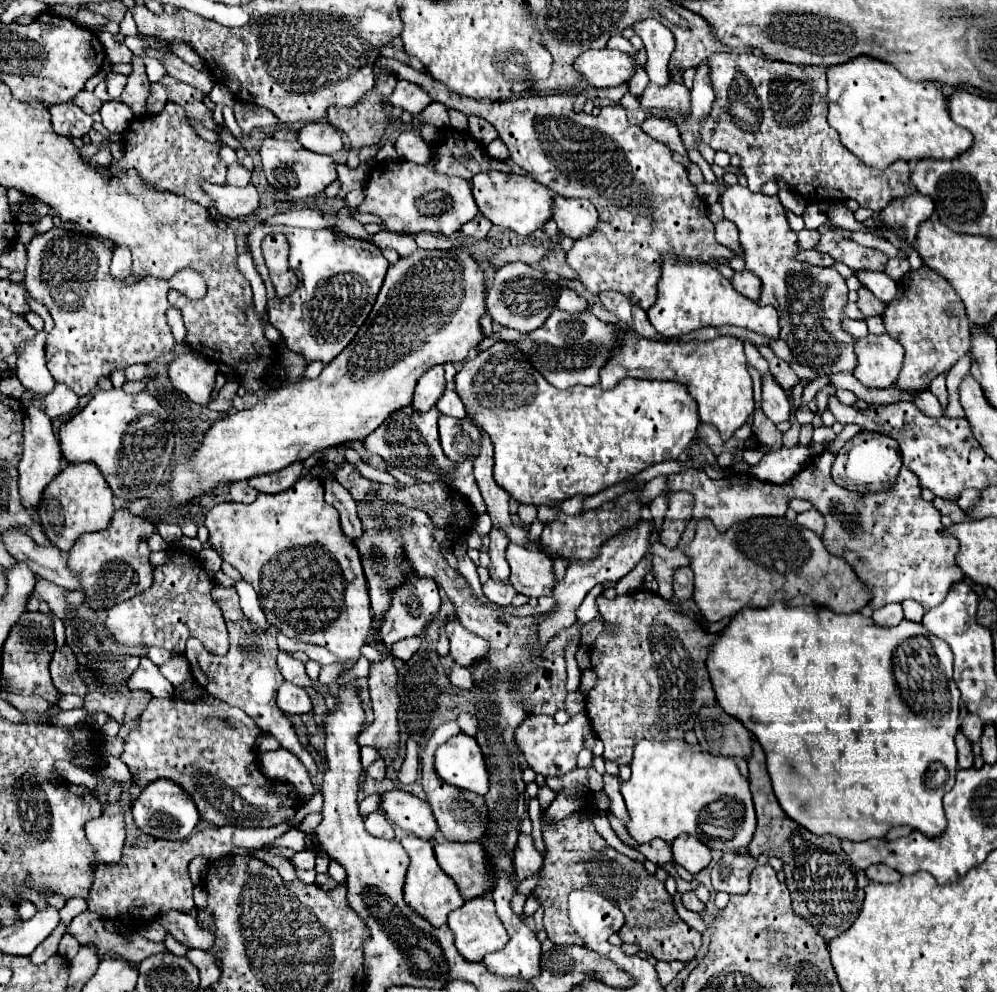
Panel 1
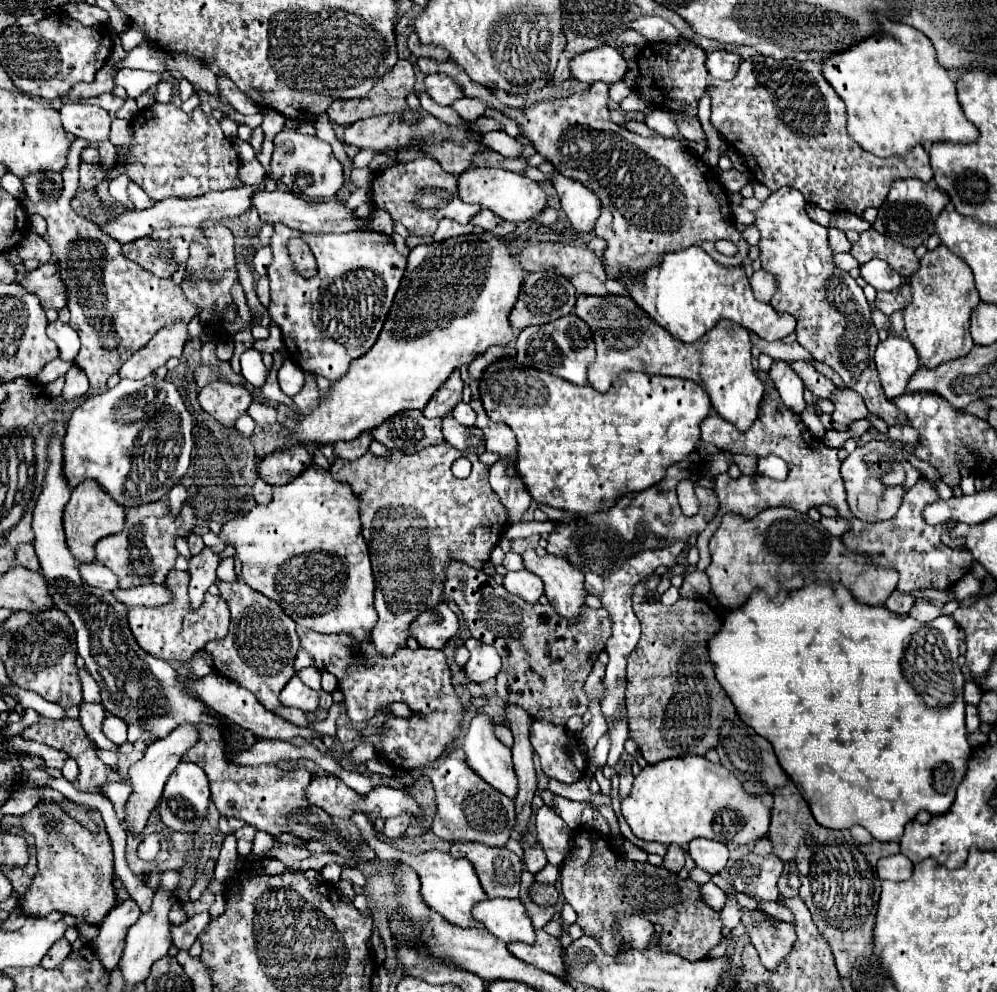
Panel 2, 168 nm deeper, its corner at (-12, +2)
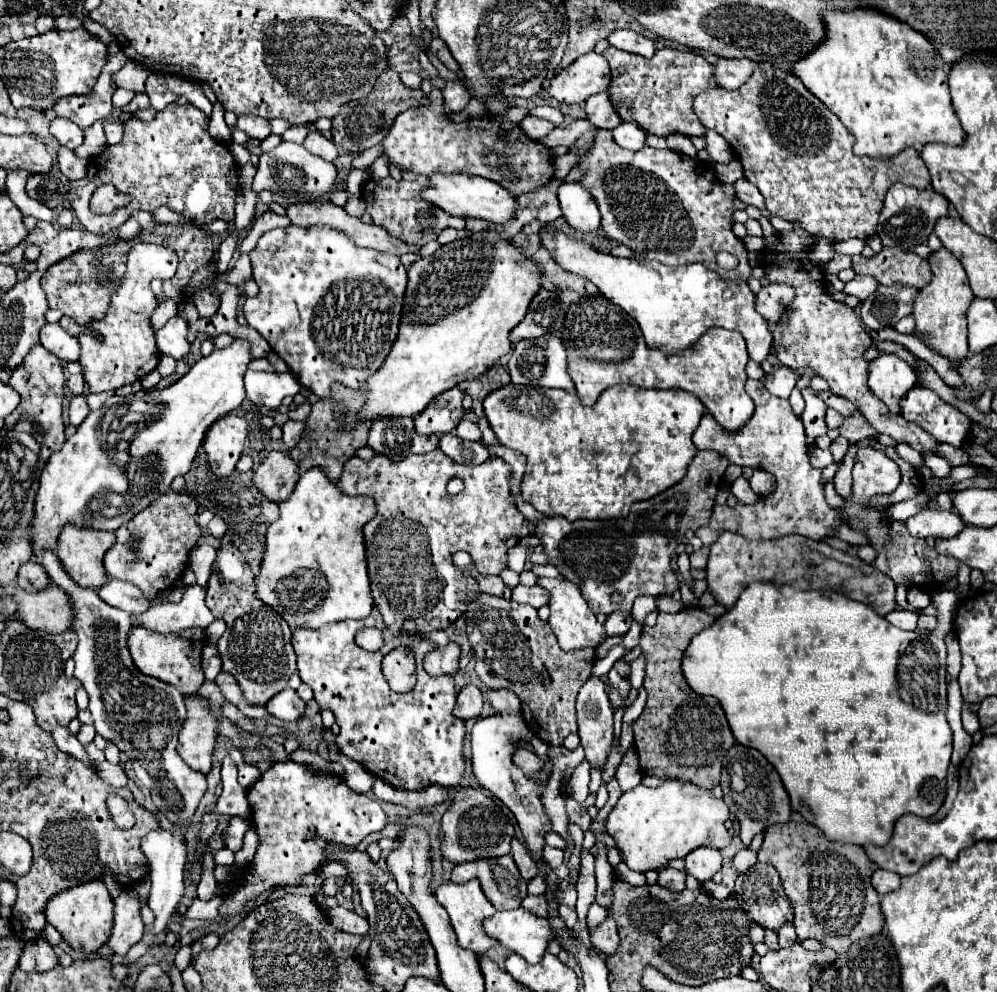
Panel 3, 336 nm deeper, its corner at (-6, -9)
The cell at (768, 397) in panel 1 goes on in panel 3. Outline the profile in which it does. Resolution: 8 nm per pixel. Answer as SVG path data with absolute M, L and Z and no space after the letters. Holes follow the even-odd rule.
M776 367L770 375L766 375L766 383L764 385L776 397L790 397L790 393L796 387L798 379L800 379L800 375L794 369Z

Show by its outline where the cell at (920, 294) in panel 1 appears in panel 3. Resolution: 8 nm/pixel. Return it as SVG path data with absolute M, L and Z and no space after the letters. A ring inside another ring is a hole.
M940 247L930 257L932 267L932 281L920 289L916 301L914 301L914 317L916 317L916 331L922 343L926 343L934 353L946 357L952 363L958 363L966 359L968 355L968 321L966 311L968 305L974 299L974 293L968 285L968 277L964 273L962 263L954 257L952 251L946 247Z

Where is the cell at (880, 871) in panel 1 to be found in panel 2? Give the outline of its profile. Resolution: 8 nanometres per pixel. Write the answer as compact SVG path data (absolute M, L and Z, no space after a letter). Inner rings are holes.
M894 854L894 856L886 856L878 860L876 872L880 880L894 880L894 882L902 882L908 880L912 876L912 868L914 864L902 856L902 854Z

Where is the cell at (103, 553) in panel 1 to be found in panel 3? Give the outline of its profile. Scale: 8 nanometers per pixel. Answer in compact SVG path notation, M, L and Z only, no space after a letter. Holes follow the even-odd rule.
M188 489L166 491L166 495L158 497L158 501L146 507L142 515L136 515L130 519L130 523L124 523L116 531L116 545L104 557L106 573L114 579L130 581L142 587L142 593L150 601L166 589L172 589L180 581L184 567L188 567L190 551L204 535L204 529L200 529L196 515L198 503L188 493Z

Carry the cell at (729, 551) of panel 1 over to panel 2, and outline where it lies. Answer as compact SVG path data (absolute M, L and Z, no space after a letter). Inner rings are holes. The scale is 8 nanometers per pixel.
M768 508L752 520L724 514L720 528L710 538L710 554L712 564L706 568L706 574L714 596L728 610L740 608L756 590L756 584L776 594L780 590L798 590L804 582L840 582L852 592L856 602L868 606L884 606L898 584L898 574L894 570L876 568L870 562L858 560L856 554L848 552L840 538L834 538L820 522L788 508Z

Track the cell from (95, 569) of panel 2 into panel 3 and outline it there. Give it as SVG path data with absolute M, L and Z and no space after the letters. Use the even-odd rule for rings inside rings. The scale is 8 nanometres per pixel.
M108 579L108 583L98 591L100 599L104 599L108 605L128 611L130 615L140 615L148 611L150 601L142 595L142 591L128 581L118 581L118 579Z

